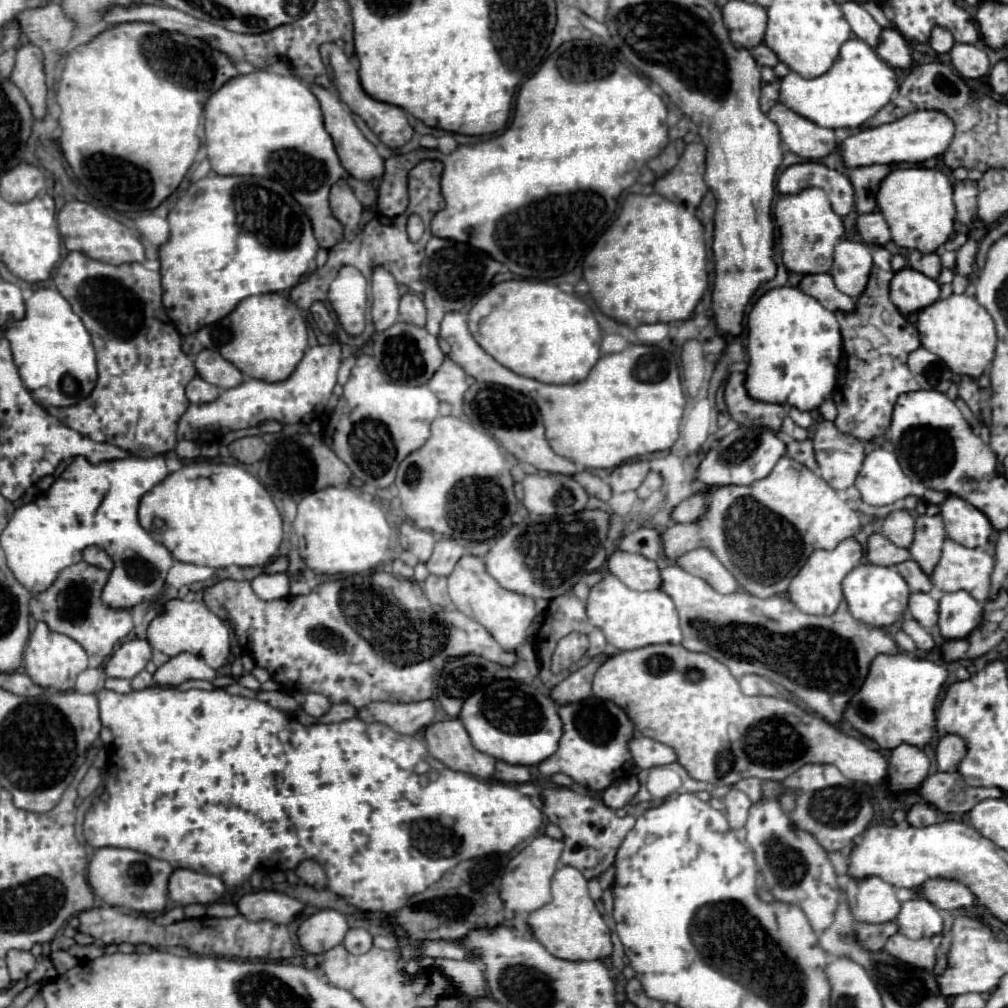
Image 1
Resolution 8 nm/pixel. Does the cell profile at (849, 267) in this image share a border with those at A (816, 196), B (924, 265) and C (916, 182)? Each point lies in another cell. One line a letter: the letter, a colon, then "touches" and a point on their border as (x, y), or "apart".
A: touches (833, 254)
B: apart
C: apart

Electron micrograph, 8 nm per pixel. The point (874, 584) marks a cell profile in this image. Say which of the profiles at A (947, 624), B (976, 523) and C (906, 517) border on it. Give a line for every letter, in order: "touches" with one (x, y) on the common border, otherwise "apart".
A: apart
B: apart
C: apart

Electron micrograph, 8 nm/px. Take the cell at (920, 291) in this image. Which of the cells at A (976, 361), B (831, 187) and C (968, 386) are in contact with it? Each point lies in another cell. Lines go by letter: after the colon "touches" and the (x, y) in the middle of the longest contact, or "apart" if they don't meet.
A: touches (928, 305)
B: apart
C: apart

